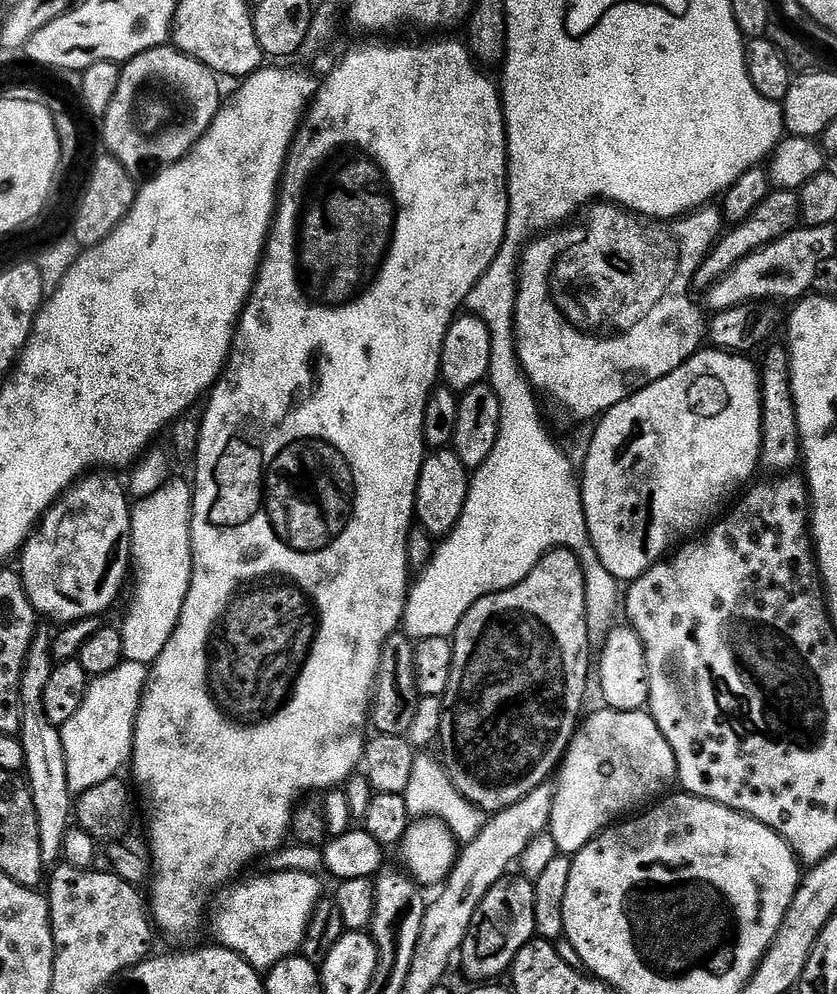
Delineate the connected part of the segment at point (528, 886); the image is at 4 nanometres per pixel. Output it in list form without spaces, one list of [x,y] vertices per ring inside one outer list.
[[[516,874],[497,882],[478,906],[464,940],[462,957],[472,976],[500,976],[509,971],[512,959],[537,935],[536,886],[523,875]]]

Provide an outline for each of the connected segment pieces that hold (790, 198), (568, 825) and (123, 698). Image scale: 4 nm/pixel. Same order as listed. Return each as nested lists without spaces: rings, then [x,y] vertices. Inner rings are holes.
[[[772,190],[764,197],[752,213],[744,220],[739,221],[732,229],[725,231],[712,246],[712,251],[704,257],[700,269],[692,276],[692,288],[707,290],[725,276],[727,272],[742,258],[756,252],[759,248],[765,248],[770,242],[786,235],[797,227],[800,220],[800,197],[792,190]]]
[[[607,706],[601,709],[601,712],[596,712],[589,720],[587,717],[583,721],[582,727],[572,737],[572,742],[558,770],[560,780],[555,783],[556,798],[550,834],[556,843],[557,853],[560,854],[580,852],[605,828],[643,809],[649,802],[655,801],[661,795],[659,792],[671,780],[673,783],[677,779],[674,750],[668,745],[666,738],[658,730],[658,726],[647,711],[615,712],[613,708]]]
[[[124,660],[110,674],[95,677],[84,693],[78,714],[60,728],[64,761],[68,775],[68,790],[81,794],[113,779],[120,767],[132,759],[132,737],[136,735],[136,715],[140,699],[148,686],[149,665]]]

